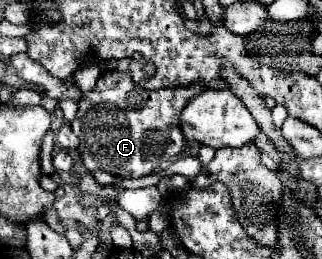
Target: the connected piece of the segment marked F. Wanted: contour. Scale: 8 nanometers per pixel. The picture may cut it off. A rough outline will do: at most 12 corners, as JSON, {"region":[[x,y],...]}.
{"region":[[103,74],[71,130],[89,172],[139,178],[187,140],[203,86],[147,92]]}

